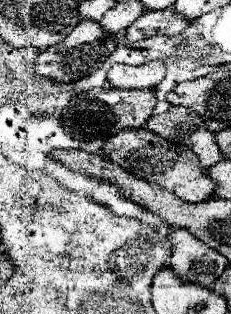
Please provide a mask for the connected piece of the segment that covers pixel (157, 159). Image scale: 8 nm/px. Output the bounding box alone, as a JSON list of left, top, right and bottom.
[99,126,215,202]

